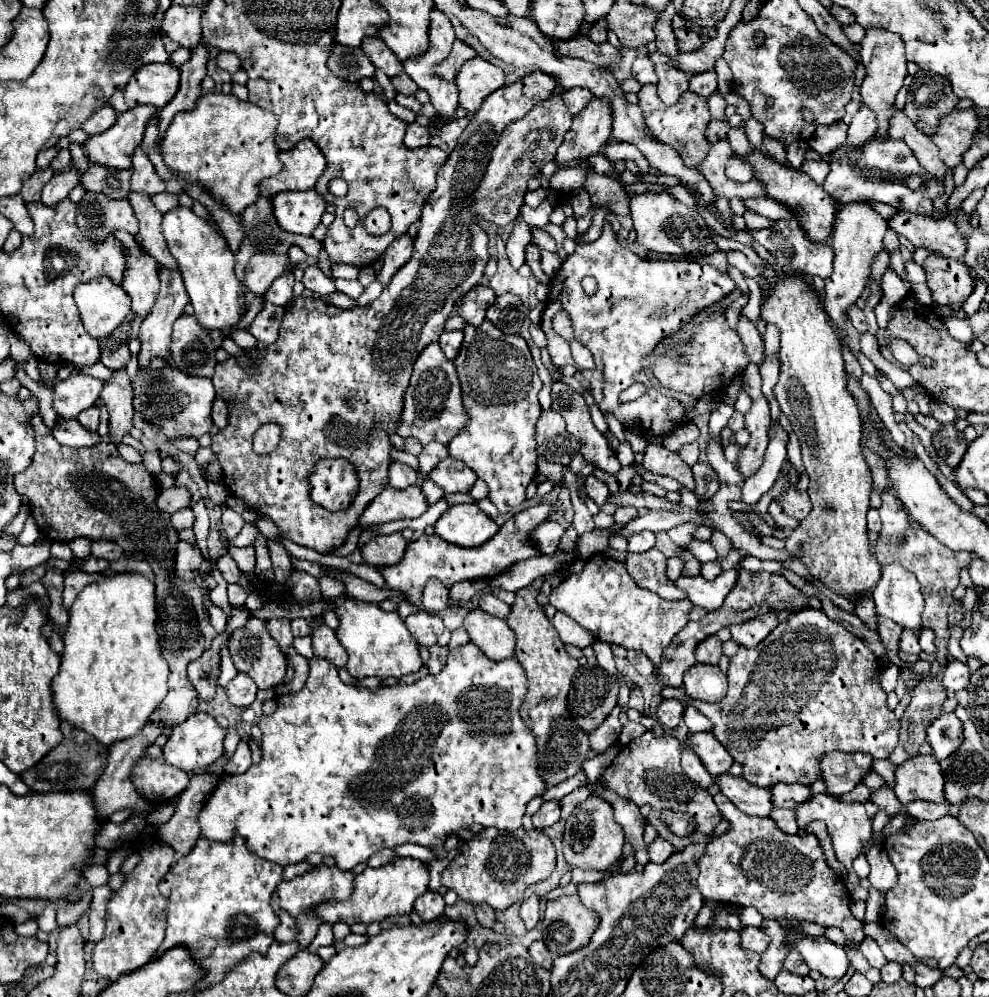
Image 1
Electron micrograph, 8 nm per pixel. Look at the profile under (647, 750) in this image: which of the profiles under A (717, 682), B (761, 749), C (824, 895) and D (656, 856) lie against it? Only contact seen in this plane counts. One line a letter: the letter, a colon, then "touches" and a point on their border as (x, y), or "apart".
A: apart
B: apart
C: touches (718, 808)
D: touches (668, 841)

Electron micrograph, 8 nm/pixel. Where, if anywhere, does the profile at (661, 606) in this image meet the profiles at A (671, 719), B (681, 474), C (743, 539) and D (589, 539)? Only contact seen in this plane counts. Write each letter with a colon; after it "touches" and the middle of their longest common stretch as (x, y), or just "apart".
A: apart
B: apart
C: apart
D: touches (594, 554)

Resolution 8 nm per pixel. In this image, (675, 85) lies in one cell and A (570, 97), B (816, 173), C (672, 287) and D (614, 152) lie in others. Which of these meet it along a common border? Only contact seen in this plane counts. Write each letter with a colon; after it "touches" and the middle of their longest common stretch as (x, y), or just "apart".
A: apart
B: apart
C: apart
D: apart

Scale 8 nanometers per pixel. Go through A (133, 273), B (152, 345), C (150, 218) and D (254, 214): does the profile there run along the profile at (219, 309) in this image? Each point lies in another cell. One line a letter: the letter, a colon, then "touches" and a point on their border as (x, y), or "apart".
A: apart
B: touches (183, 283)
C: touches (167, 243)
D: touches (234, 270)

